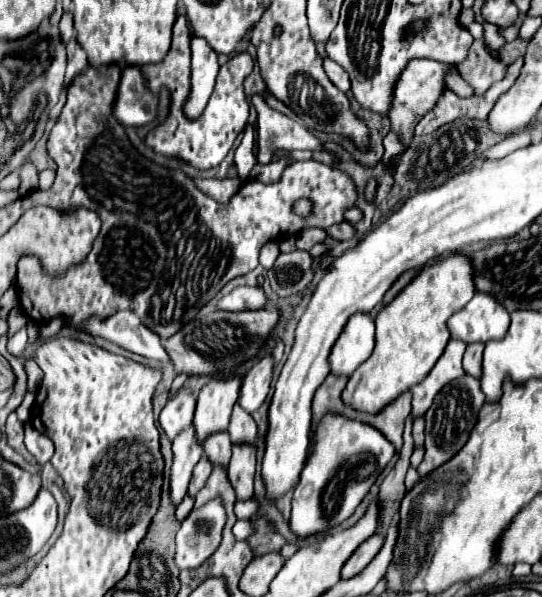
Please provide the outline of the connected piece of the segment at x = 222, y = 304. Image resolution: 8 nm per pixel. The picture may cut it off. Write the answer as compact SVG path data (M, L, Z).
M238 286L228 296L218 302L220 310L258 310L268 302L268 296L262 286Z

